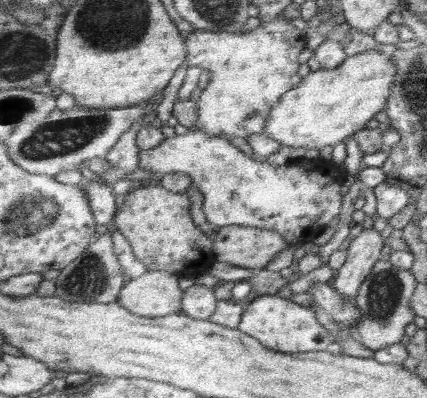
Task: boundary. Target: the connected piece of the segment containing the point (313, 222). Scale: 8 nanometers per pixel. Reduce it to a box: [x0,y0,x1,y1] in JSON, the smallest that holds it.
[139,129,349,247]

